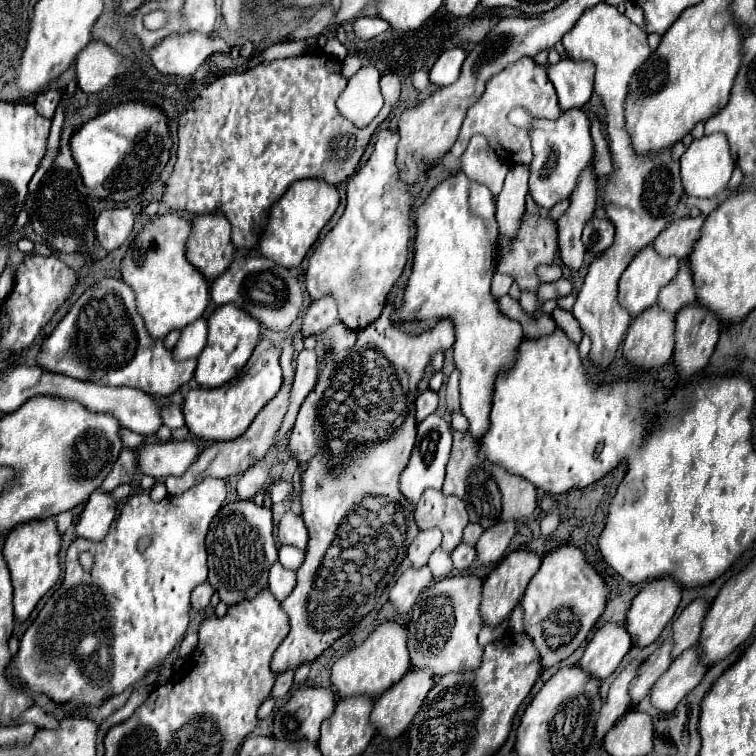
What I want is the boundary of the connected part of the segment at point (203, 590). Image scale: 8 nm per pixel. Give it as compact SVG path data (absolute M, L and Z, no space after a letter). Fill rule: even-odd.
M202 583L192 591L192 609L194 611L204 611L210 603L210 597L214 595L214 589L210 587L210 583Z

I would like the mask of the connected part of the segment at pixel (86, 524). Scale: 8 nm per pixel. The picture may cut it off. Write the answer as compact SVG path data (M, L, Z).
M94 491L94 495L90 495L84 511L80 513L74 525L76 537L84 537L90 541L102 541L114 517L116 517L116 503L112 495Z

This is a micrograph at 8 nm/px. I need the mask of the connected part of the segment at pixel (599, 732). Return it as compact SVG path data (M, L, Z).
M634 661L634 663L628 665L628 667L616 677L616 681L612 683L612 687L610 687L610 691L608 691L606 705L602 705L602 711L600 711L600 717L598 717L598 723L596 723L596 737L594 737L594 743L592 743L592 745L602 745L604 735L614 727L614 723L616 723L624 713L628 713L628 709L630 709L628 685L630 685L630 681L634 679L634 673L638 673L638 667L640 667L640 665Z

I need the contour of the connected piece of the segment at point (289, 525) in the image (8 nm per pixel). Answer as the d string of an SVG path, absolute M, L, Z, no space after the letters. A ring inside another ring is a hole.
M288 511L278 529L278 541L282 545L294 545L298 549L306 549L308 545L308 529L304 525L304 519L292 511Z

